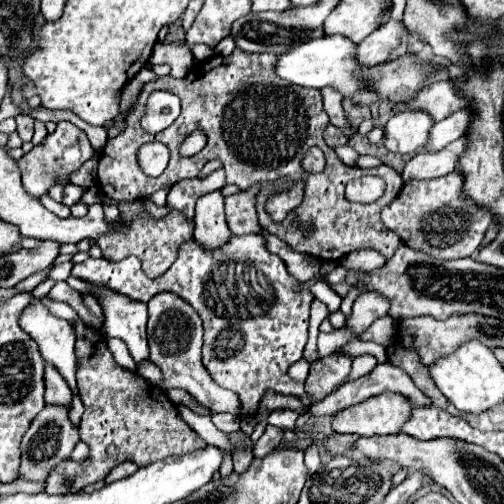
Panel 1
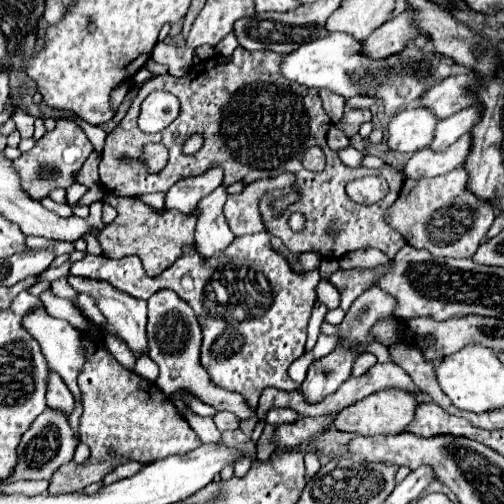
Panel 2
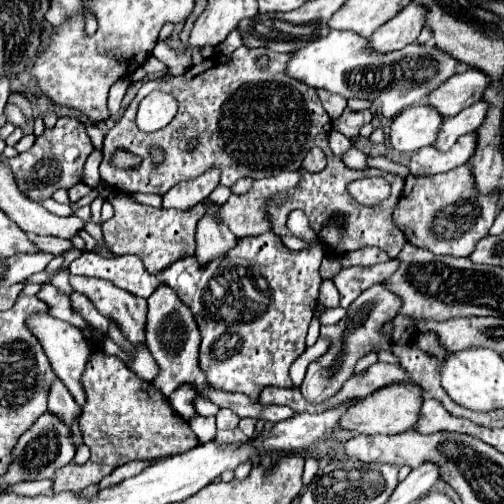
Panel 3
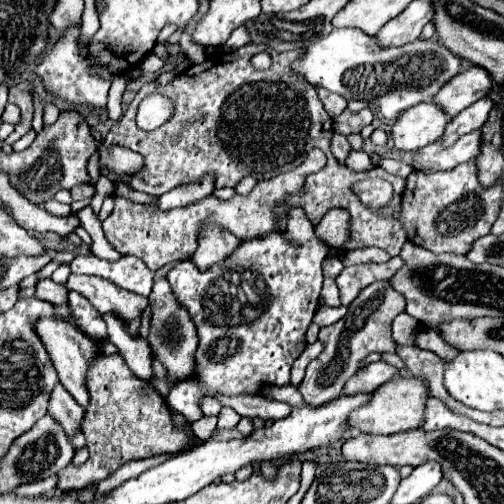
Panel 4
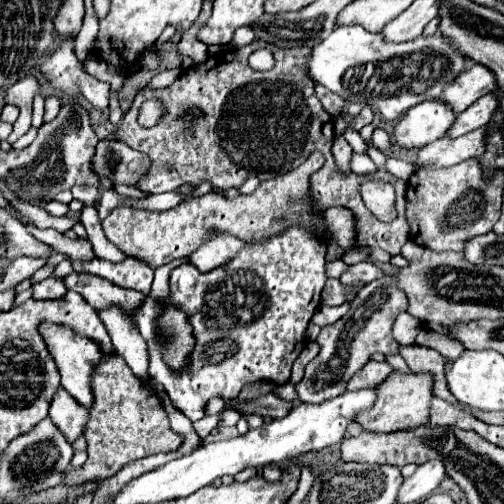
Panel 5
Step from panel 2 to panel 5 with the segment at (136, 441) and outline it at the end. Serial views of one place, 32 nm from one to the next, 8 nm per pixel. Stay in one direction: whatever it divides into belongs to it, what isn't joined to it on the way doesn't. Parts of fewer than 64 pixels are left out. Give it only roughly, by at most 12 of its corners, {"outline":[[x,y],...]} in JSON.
{"outline":[[122,356],[92,370],[84,426],[88,460],[64,486],[110,478],[122,466],[174,452],[156,392]]}

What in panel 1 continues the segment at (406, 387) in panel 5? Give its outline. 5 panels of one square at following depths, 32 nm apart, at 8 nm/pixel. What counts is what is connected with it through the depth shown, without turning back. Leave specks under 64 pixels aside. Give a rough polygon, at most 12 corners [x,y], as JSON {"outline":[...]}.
{"outline":[[384,392],[338,412],[332,430],[398,434],[404,396]]}

